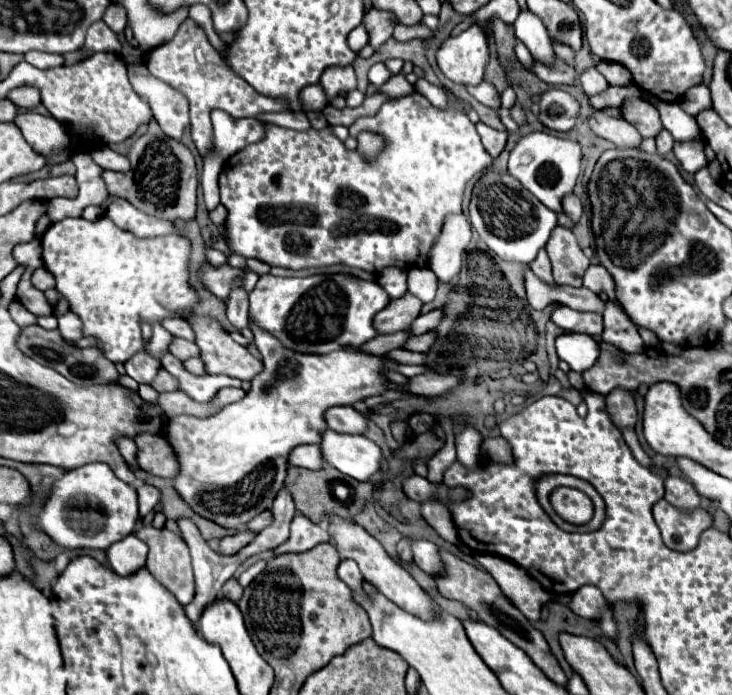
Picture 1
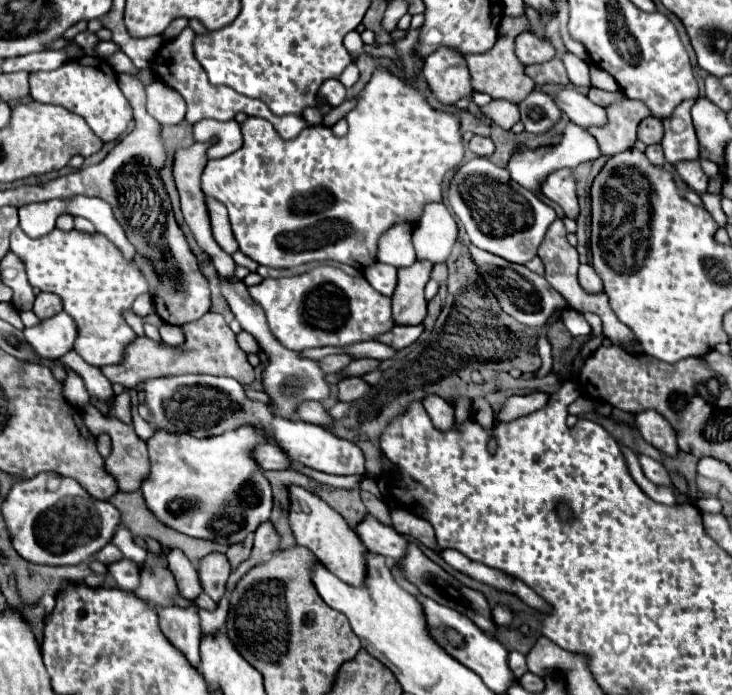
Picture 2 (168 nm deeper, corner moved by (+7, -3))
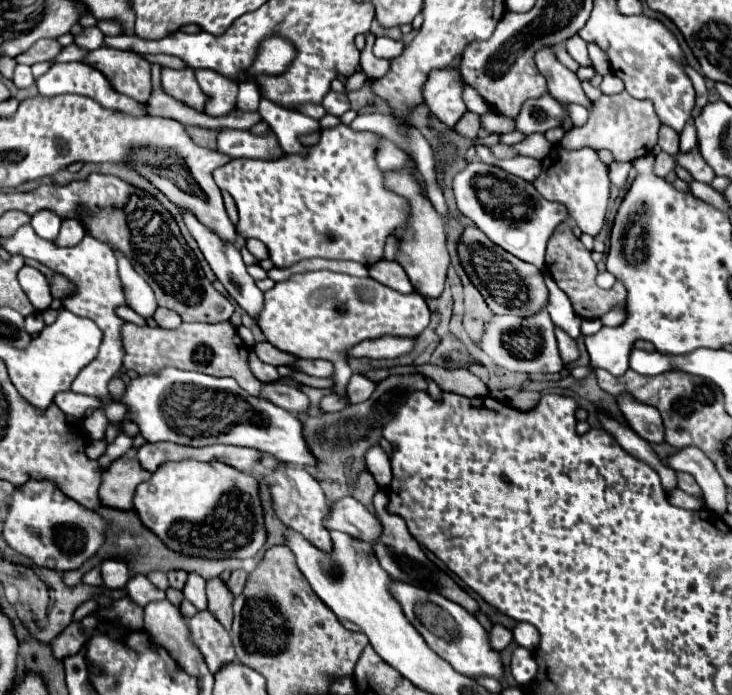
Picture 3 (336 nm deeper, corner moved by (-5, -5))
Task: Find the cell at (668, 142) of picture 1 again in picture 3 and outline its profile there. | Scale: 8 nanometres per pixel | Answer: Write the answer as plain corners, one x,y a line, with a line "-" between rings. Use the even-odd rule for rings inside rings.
660,152
658,156
656,156
656,166
654,166
654,172
658,174
658,176
666,176
668,172
672,172
674,170
674,166
676,166
676,158
674,156
670,156
670,154
666,154
666,152

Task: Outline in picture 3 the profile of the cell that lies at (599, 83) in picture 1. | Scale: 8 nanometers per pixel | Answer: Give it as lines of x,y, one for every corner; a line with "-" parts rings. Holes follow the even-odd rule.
576,34
572,38
568,38
568,42
564,44
566,50
570,52
570,56
580,64
580,66
592,66
590,58
588,58
588,50
586,50
586,42

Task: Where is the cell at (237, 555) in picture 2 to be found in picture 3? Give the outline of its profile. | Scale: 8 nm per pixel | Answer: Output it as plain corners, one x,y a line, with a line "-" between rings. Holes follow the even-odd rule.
236,570
236,572
232,572
232,576
228,578
228,588
232,590
232,594
234,596
238,596
240,594
240,590
244,588
244,582
246,582
246,578
248,578
248,572
246,570

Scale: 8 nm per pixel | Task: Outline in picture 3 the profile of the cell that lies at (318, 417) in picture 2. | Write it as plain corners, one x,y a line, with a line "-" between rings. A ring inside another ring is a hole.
264,384
264,388
260,390
260,396
268,398
276,406
292,414
302,414
302,412
308,412
310,408
308,396
302,390
294,386
286,386
286,384

